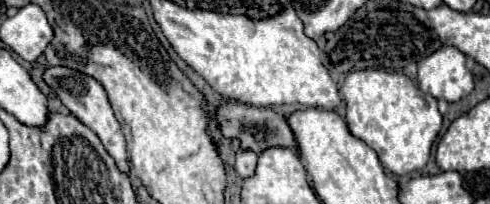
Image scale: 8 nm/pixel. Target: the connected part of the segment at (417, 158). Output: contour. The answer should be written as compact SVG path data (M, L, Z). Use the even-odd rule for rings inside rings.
M375 68L353 70L347 74L339 94L347 104L345 120L351 134L377 152L387 172L405 176L427 164L443 120L437 110L437 100L431 94L423 94L409 76Z

